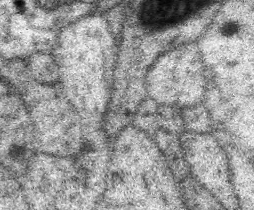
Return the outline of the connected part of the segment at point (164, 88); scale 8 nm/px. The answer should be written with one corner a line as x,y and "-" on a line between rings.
188,43
163,53
149,69
146,81
149,81
149,89
153,89
153,93
157,93
159,97
169,97
169,101
177,105
193,105
197,97
203,97
205,94
204,70
197,47
193,43

